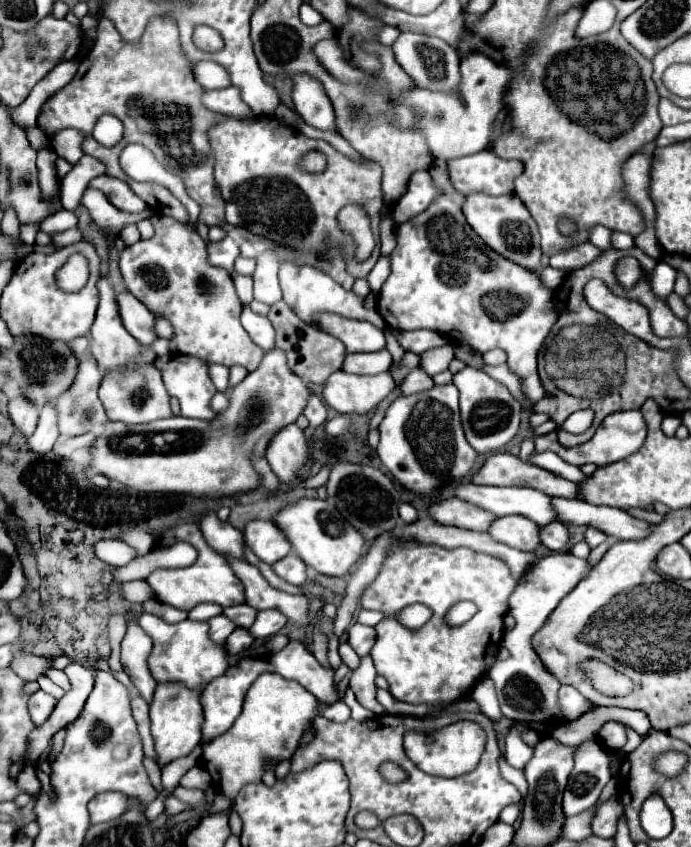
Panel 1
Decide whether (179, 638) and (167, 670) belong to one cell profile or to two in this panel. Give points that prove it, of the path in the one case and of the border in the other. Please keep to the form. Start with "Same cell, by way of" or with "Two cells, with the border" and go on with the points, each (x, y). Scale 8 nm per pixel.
Same cell, by way of (177, 654)

